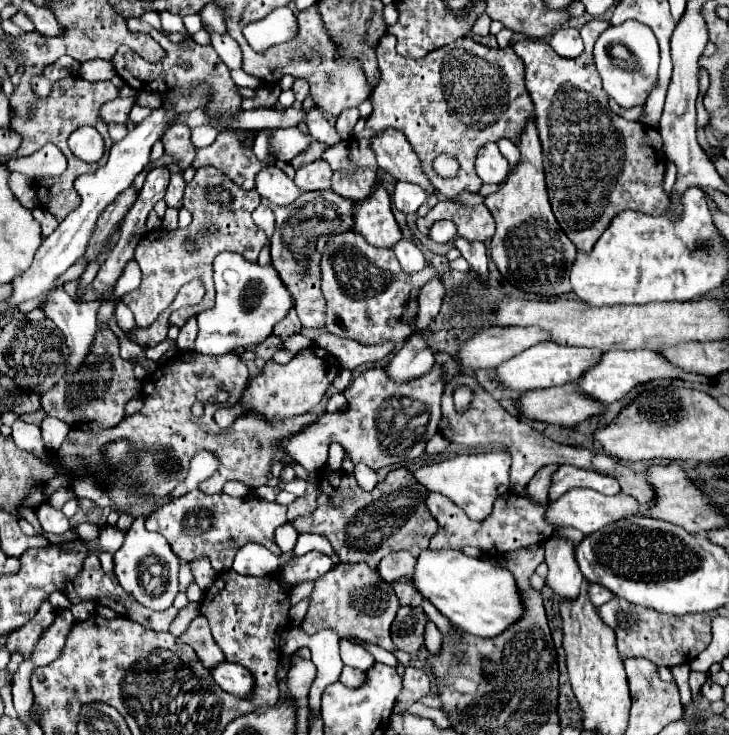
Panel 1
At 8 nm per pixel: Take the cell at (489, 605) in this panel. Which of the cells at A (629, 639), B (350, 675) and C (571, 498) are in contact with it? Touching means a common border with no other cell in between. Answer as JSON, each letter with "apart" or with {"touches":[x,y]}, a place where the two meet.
{"A":"apart","B":"apart","C":"apart"}

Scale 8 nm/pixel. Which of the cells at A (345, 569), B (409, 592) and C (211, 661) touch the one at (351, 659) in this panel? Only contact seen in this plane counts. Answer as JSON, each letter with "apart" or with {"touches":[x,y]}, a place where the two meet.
{"A":{"touches":[348,640]},"B":"apart","C":"apart"}

